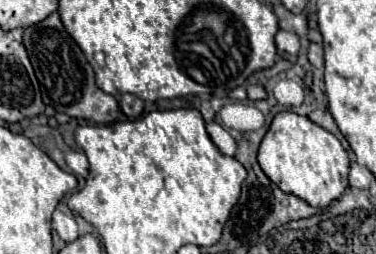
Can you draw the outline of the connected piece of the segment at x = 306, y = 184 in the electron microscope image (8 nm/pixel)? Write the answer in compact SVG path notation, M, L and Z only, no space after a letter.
M291 110L279 112L257 154L261 170L287 194L299 196L311 206L325 208L337 200L349 186L349 152L345 144L325 128L311 122L307 116L299 116Z

